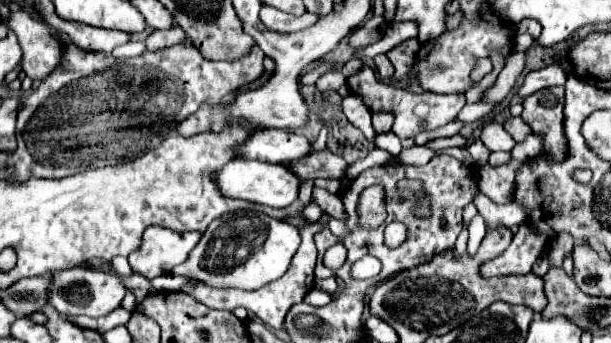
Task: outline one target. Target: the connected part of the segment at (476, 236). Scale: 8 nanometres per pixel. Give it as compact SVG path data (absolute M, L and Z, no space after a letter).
M479 215L473 217L473 221L469 223L469 245L467 245L467 253L469 253L471 257L477 253L481 241L483 241L483 237L485 237L485 233L487 233L485 221L481 221Z

